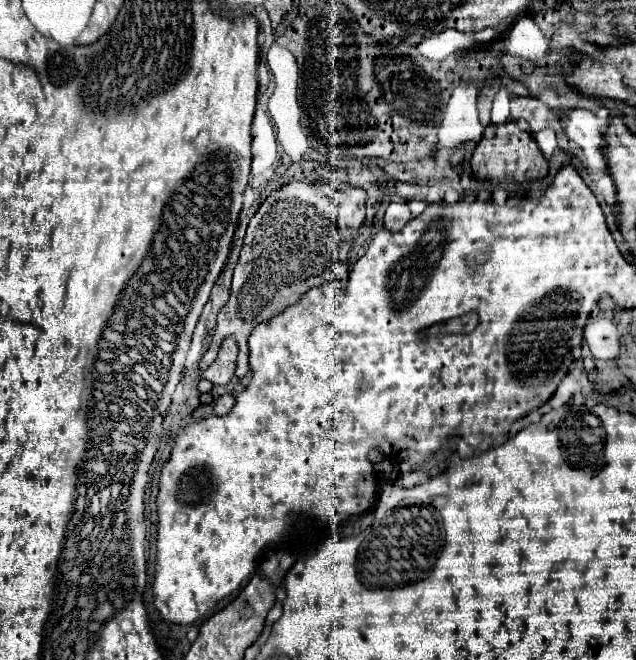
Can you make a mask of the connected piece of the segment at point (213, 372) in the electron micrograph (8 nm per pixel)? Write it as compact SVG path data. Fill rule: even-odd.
M225 338L221 342L217 360L203 370L203 378L207 378L213 384L229 384L235 376L235 362L237 362L237 342L231 338Z

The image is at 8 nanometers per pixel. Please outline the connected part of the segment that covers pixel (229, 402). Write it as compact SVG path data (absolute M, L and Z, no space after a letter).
M223 394L217 402L215 402L215 408L213 408L213 414L215 416L225 416L235 404L235 398L231 394Z

